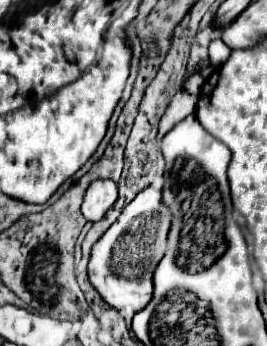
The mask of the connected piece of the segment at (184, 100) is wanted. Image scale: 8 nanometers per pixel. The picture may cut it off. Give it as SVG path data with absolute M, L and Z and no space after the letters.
M180 90L180 92L172 98L172 102L170 102L170 106L168 106L168 110L166 110L166 114L162 116L158 140L162 140L162 138L166 136L166 132L170 132L182 118L190 116L190 114L196 110L196 102L198 102L198 96L194 96L194 94L186 92L186 90Z

